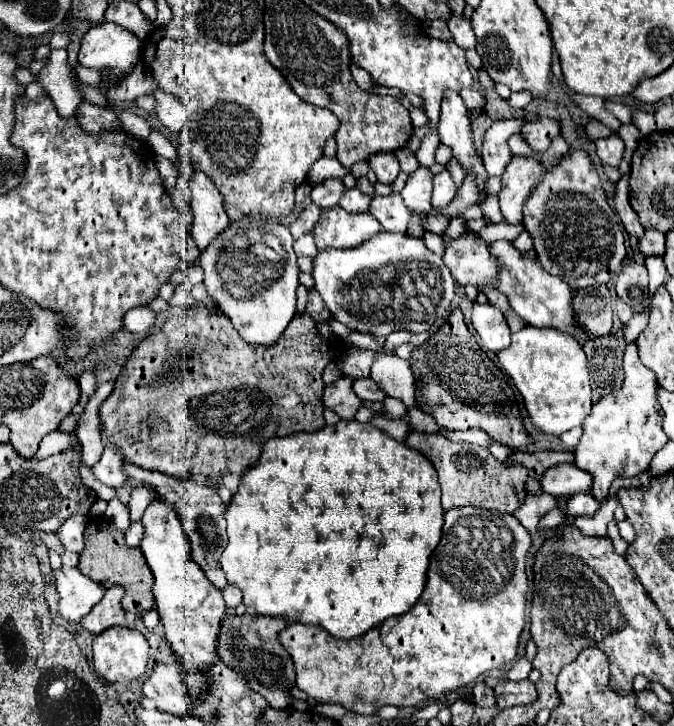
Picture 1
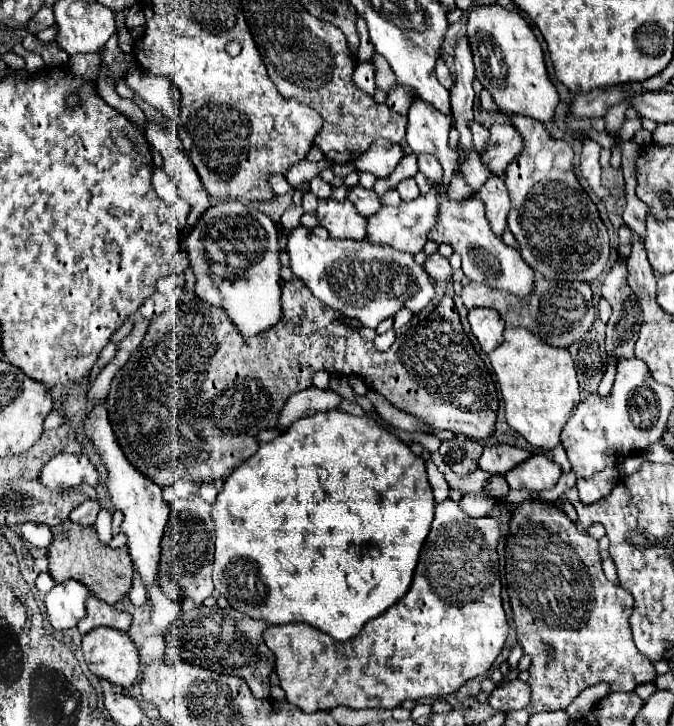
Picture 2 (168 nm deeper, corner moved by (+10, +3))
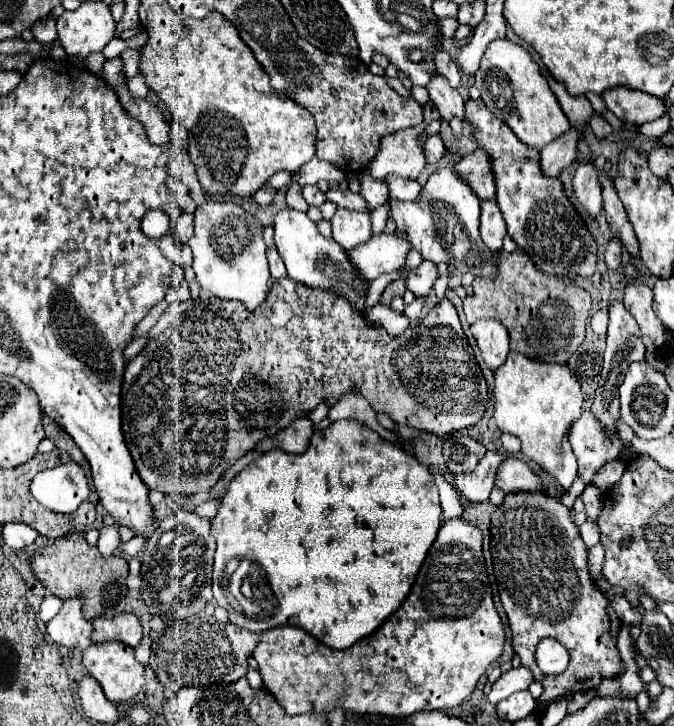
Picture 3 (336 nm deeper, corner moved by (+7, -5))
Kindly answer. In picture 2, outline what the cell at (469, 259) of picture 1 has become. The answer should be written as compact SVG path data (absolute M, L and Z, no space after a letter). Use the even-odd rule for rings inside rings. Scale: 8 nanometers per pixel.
M438 253L430 255L428 261L424 263L424 269L428 271L430 279L434 281L446 281L452 277L452 267L450 267L450 261Z

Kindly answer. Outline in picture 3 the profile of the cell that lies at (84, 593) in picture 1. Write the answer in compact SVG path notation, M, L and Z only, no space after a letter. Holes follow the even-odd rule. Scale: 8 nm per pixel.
M73 597L63 601L61 611L47 623L49 637L63 647L79 647L79 639L91 639L93 625L81 615L81 599Z

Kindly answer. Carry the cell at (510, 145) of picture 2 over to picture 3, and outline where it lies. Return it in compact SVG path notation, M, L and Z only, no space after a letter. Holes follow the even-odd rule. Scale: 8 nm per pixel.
M475 149L473 153L461 157L455 163L455 171L457 171L457 175L461 175L465 179L465 183L469 183L469 187L473 187L479 201L493 201L495 199L491 161L485 151Z

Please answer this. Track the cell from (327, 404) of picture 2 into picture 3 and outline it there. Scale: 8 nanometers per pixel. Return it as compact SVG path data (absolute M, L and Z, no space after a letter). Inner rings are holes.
M303 417L293 421L285 431L281 431L275 437L275 441L277 447L287 453L303 453L309 447L311 433L313 433L313 423L307 417Z

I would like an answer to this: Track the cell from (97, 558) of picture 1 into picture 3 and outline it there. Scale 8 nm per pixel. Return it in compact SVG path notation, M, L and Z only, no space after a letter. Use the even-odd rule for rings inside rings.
M75 531L67 537L55 539L51 545L45 545L35 551L31 557L31 569L35 577L59 599L81 597L83 615L87 621L93 621L113 609L127 595L127 561L123 557L103 557L93 545L85 541L81 531Z

